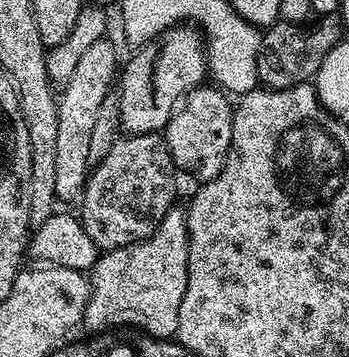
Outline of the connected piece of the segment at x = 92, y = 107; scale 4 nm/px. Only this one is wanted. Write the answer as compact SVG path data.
M105 38L94 42L94 46L90 46L90 50L82 54L82 58L78 58L74 74L70 74L58 96L58 155L54 190L57 201L64 206L75 205L83 197L84 187L88 185L90 137L94 130L94 121L102 102L113 91L114 81L118 76L116 48L110 41L111 39Z

